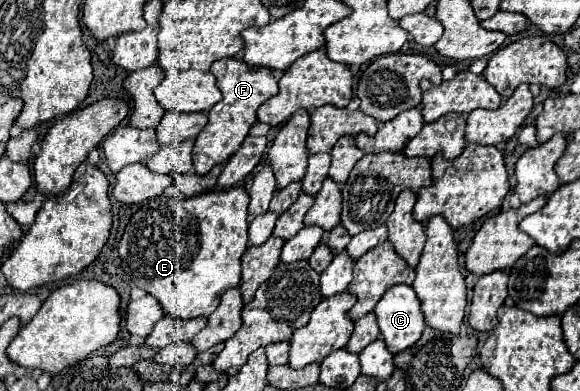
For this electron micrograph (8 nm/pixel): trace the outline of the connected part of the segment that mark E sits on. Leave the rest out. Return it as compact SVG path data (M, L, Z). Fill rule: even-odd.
M231 187L221 191L201 193L189 199L173 199L167 195L159 195L155 199L143 201L139 211L131 217L129 225L123 231L119 243L119 257L123 261L123 269L129 275L131 283L149 295L153 295L167 315L173 319L195 319L209 317L221 295L237 287L241 281L241 255L247 249L247 205L249 193L243 187Z

